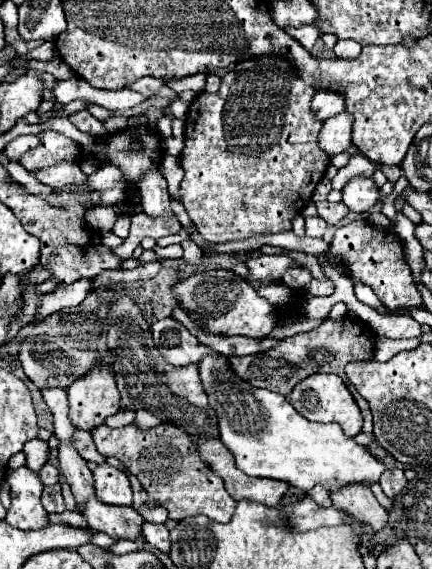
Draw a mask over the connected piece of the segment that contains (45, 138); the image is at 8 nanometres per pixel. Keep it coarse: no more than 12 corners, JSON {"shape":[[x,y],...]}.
{"shape":[[57,131],[39,133],[39,147],[21,157],[27,171],[77,161],[77,143]]}

